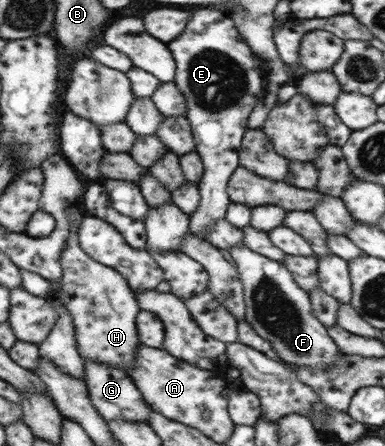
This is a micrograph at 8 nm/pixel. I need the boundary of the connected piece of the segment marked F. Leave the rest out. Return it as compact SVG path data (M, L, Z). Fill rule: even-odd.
M245 246L230 247L229 251L243 285L245 320L262 339L273 345L272 355L276 359L306 368L326 369L342 356L346 357L313 314L309 293L294 281L283 262L256 254Z

